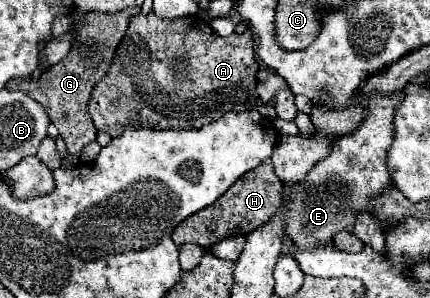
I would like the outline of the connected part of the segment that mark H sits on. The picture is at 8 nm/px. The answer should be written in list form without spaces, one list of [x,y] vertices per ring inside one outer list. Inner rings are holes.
[[[267,159],[267,161],[263,161],[263,165],[249,171],[247,175],[243,175],[223,197],[219,197],[217,203],[201,209],[199,213],[193,213],[183,223],[179,223],[175,227],[171,239],[175,241],[175,245],[195,243],[195,245],[201,245],[203,249],[209,249],[227,237],[247,235],[253,229],[261,227],[269,217],[273,217],[273,213],[281,205],[281,191],[283,191],[283,183],[273,173],[271,159]]]

